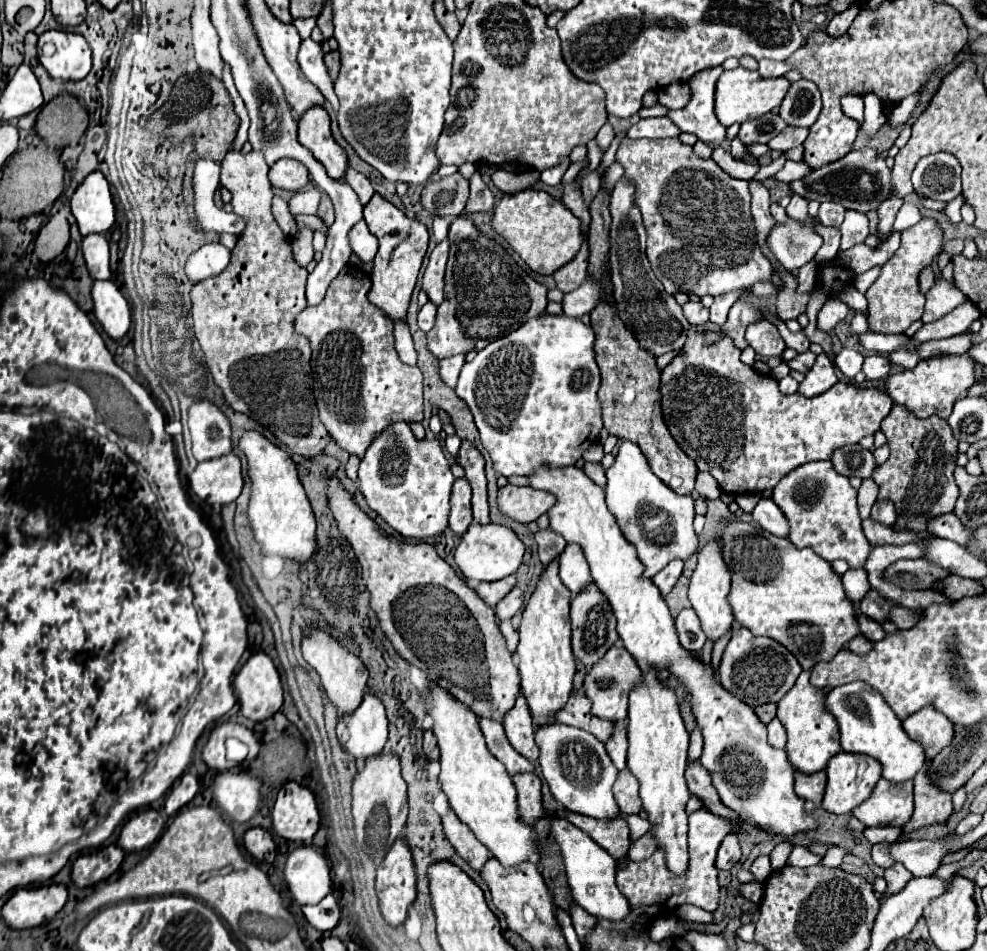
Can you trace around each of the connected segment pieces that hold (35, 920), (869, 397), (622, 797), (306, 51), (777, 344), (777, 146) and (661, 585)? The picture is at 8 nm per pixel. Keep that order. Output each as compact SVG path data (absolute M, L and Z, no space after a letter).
M40 886L30 890L18 890L2 908L2 920L6 926L24 930L48 922L66 902L64 886Z
M690 332L682 352L662 370L662 414L676 444L696 462L698 470L710 472L726 494L756 494L772 490L780 478L800 464L830 460L834 448L876 434L894 406L882 390L862 388L850 382L836 382L830 390L814 398L804 398L798 392L784 396L772 376L758 374L752 366L740 360L740 350L728 336L708 344L704 334L706 332Z
M628 768L620 770L620 774L612 786L612 792L620 806L620 812L636 814L642 808L642 804L638 800L638 780L634 780L634 776L628 772Z
M312 38L302 40L300 50L298 50L298 64L302 68L302 72L306 74L306 78L318 86L318 90L324 94L324 98L332 104L334 112L338 112L338 98L334 94L332 88L332 80L326 72L324 66L324 54L322 54L322 46L318 42L314 42Z
M768 320L754 322L754 324L750 324L746 328L746 342L760 356L780 356L784 352L784 348L786 348L778 328Z
M786 126L774 140L770 140L768 146L772 150L786 152L786 150L790 150L794 146L802 146L804 140L806 140L806 136L808 136L806 128L790 128L790 126Z
M674 560L674 562L670 562L662 572L658 572L658 576L652 578L652 582L658 586L658 590L660 590L662 596L668 596L668 594L672 592L676 580L678 580L680 574L682 574L682 566L684 566L684 562Z

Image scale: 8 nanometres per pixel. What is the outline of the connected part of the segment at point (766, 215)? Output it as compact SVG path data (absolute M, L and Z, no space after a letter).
M750 180L750 194L752 194L752 216L754 216L754 224L756 224L758 244L762 246L762 252L766 256L770 256L770 252L766 252L764 240L766 240L766 232L770 232L770 228L776 224L776 220L770 214L768 188L758 180Z

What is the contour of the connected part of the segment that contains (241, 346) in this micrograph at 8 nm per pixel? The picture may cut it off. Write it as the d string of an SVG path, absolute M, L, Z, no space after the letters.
M252 150L248 154L242 154L242 152L228 152L226 158L222 160L222 172L220 172L220 182L224 188L228 188L232 192L232 208L234 208L234 214L238 214L244 222L246 222L246 228L244 232L238 236L238 242L232 250L232 258L230 258L230 264L228 268L220 274L220 276L214 276L214 278L206 278L198 284L194 284L192 292L190 292L190 300L192 300L192 318L194 318L194 336L196 340L200 342L200 348L204 352L204 360L210 368L210 374L214 378L214 382L222 388L224 392L224 398L226 402L238 410L238 412L244 412L248 414L252 420L256 420L258 424L266 426L282 444L286 444L292 452L296 454L302 454L306 458L312 458L316 454L322 454L324 452L324 446L328 442L328 432L326 428L322 426L322 422L318 420L318 410L316 410L316 402L314 402L314 392L312 392L312 372L310 372L310 344L304 336L296 334L294 332L294 320L296 320L296 314L302 312L302 308L306 308L306 296L304 296L304 288L306 288L306 268L300 268L294 258L292 258L292 248L290 248L290 236L286 236L280 226L276 224L272 212L270 212L270 200L274 196L272 192L272 184L268 180L268 164L264 160L264 154L258 152L258 150Z

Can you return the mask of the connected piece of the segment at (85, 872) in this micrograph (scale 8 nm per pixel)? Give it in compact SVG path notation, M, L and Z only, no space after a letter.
M106 846L88 854L82 854L72 864L72 882L78 888L90 888L110 878L122 864L124 852L118 846Z

